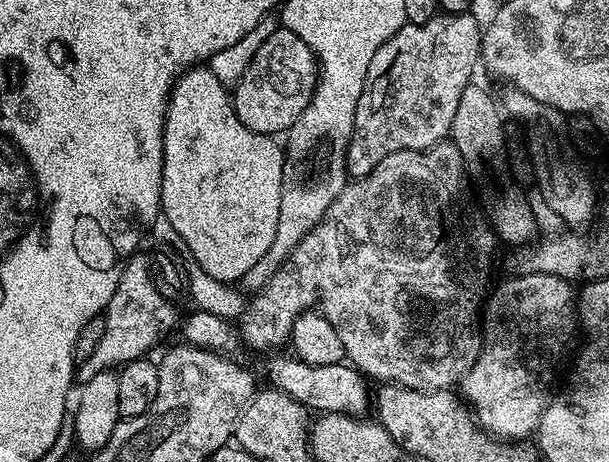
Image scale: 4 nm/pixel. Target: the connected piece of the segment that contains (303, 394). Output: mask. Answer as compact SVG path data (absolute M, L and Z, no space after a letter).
M278 356L268 366L269 382L275 389L288 394L304 405L309 411L323 413L342 413L360 416L370 408L369 381L353 366L341 362L330 366L310 366L294 356Z

